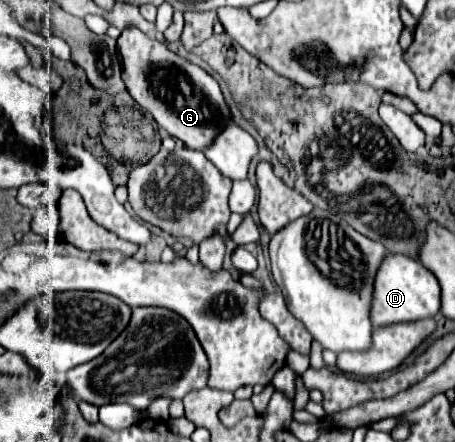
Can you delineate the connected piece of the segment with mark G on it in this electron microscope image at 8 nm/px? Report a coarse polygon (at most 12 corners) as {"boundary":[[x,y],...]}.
{"boundary":[[138,28],[122,80],[160,128],[204,150],[230,122],[218,82]]}

